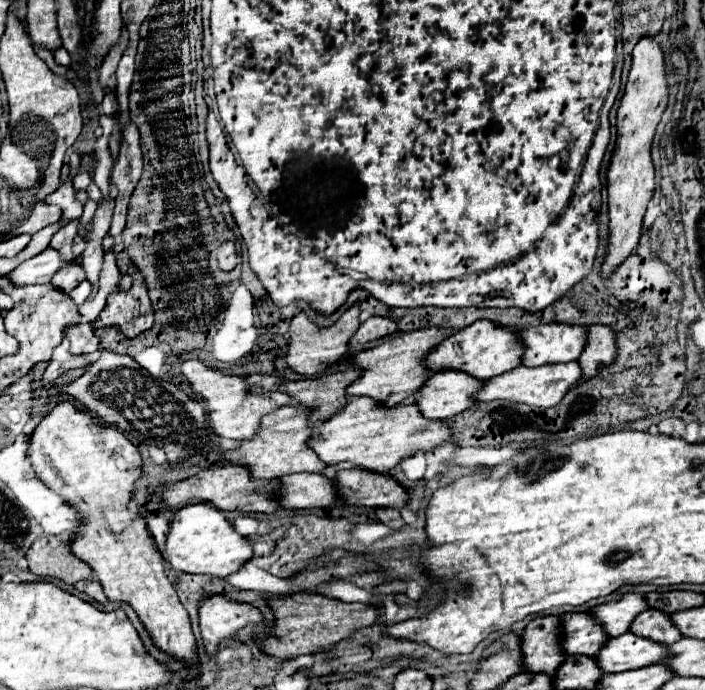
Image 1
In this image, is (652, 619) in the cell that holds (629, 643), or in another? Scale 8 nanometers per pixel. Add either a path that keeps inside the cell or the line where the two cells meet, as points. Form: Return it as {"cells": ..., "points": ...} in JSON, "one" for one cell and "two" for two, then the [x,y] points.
{"cells":"two","points":[[630,630],[632,630],[632,633],[640,635],[640,637],[652,639],[652,641],[657,641],[658,643],[664,643],[664,645],[670,647]]}

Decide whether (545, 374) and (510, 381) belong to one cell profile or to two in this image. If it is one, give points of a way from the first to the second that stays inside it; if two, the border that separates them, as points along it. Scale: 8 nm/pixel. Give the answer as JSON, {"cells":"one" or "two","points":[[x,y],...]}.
{"cells":"one","points":[[527,386]]}

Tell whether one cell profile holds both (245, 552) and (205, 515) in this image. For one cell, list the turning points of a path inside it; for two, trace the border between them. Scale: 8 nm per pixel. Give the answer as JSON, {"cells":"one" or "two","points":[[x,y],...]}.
{"cells":"one","points":[[228,556],[215,547]]}

